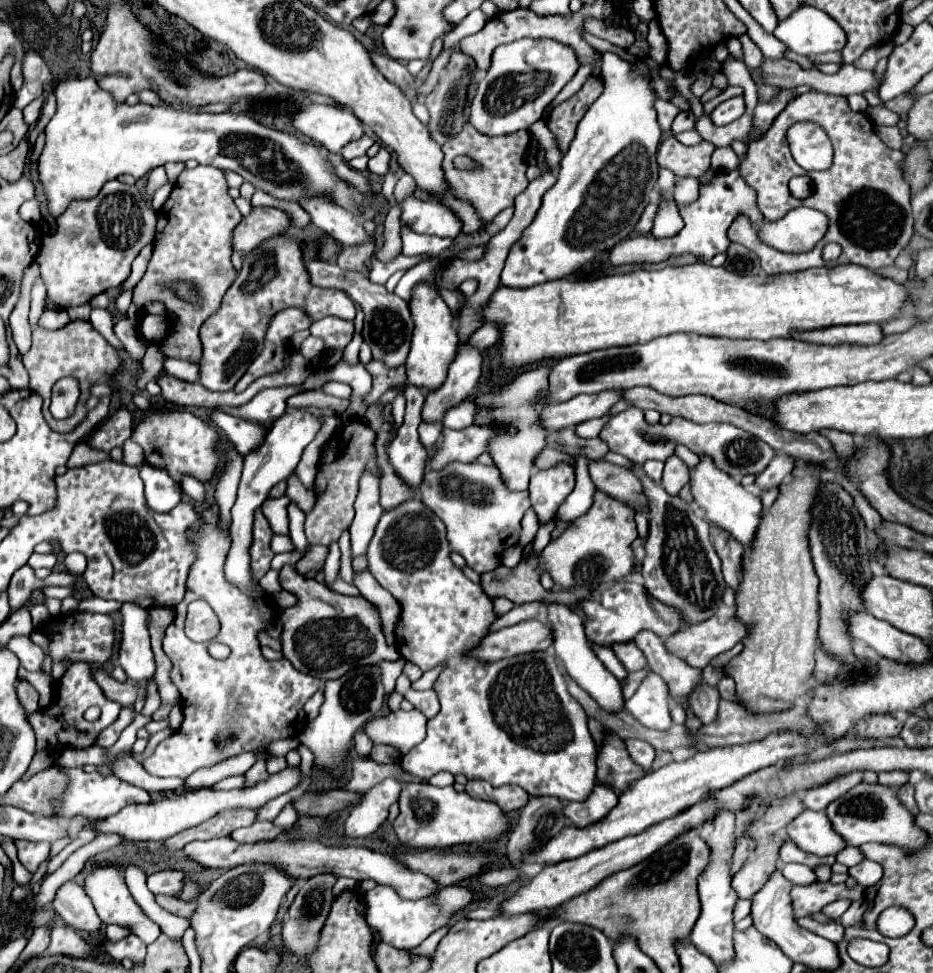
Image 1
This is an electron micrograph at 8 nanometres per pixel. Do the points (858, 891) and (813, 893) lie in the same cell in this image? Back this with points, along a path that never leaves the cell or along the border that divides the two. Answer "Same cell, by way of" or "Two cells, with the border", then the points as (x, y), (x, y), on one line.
Same cell, by way of (827, 896)

